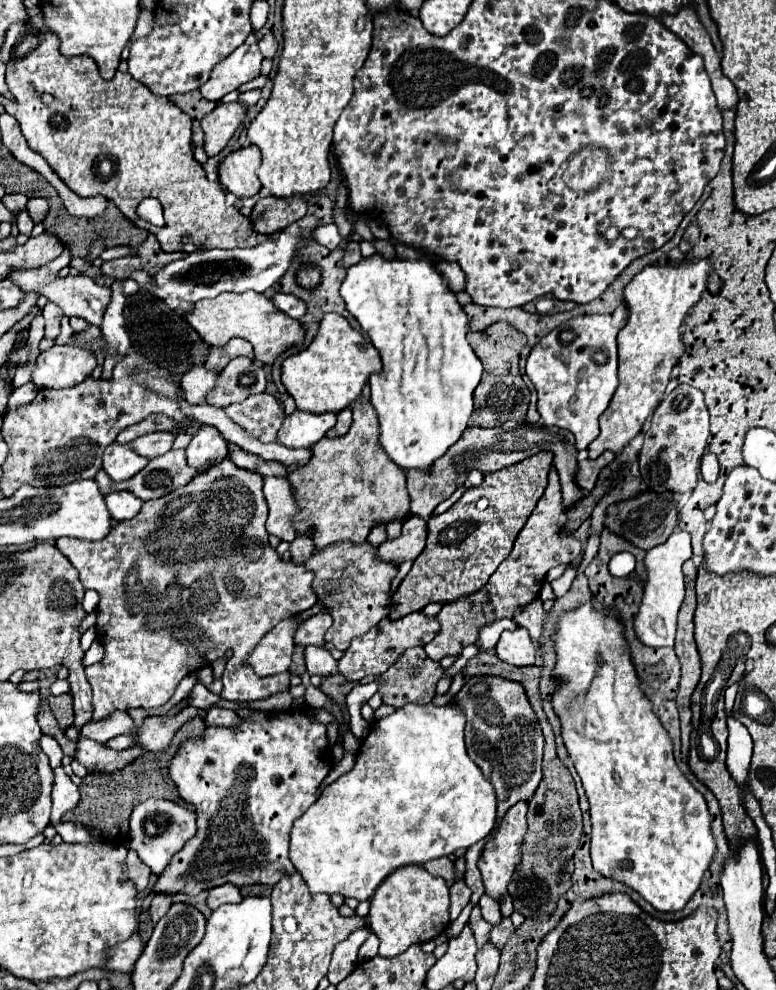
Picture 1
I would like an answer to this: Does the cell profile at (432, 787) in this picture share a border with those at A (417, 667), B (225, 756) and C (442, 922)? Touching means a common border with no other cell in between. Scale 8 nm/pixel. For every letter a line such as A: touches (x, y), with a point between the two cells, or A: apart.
A: touches (413, 703)
B: touches (290, 830)
C: touches (392, 872)

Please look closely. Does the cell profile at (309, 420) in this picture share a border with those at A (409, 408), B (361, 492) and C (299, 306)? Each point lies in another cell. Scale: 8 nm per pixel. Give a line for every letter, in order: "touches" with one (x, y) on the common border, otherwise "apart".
A: apart
B: touches (318, 442)
C: apart

